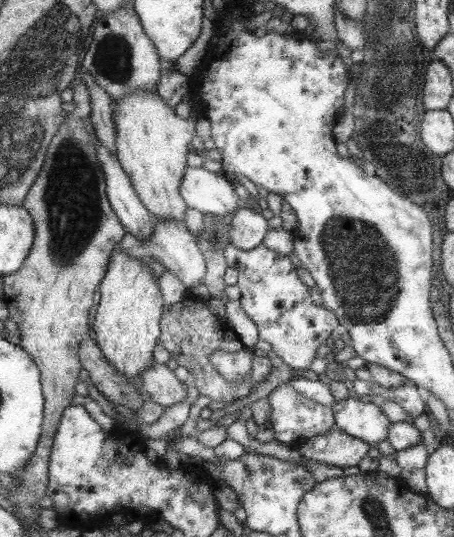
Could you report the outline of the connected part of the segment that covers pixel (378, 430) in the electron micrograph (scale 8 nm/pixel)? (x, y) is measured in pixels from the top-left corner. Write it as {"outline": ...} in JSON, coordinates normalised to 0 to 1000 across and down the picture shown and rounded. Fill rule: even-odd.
{"outline":[[[767,739],[740,747],[731,765],[740,775],[740,797],[762,808],[780,810],[819,831],[852,818],[859,784],[841,762],[822,750]]]}

